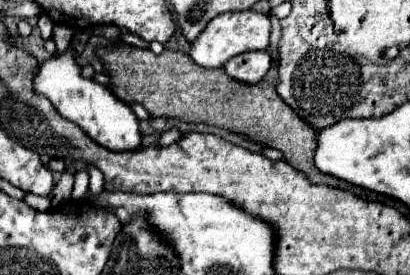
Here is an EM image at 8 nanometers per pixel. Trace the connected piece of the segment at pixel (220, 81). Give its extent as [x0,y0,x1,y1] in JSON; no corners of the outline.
[96,45,388,203]

